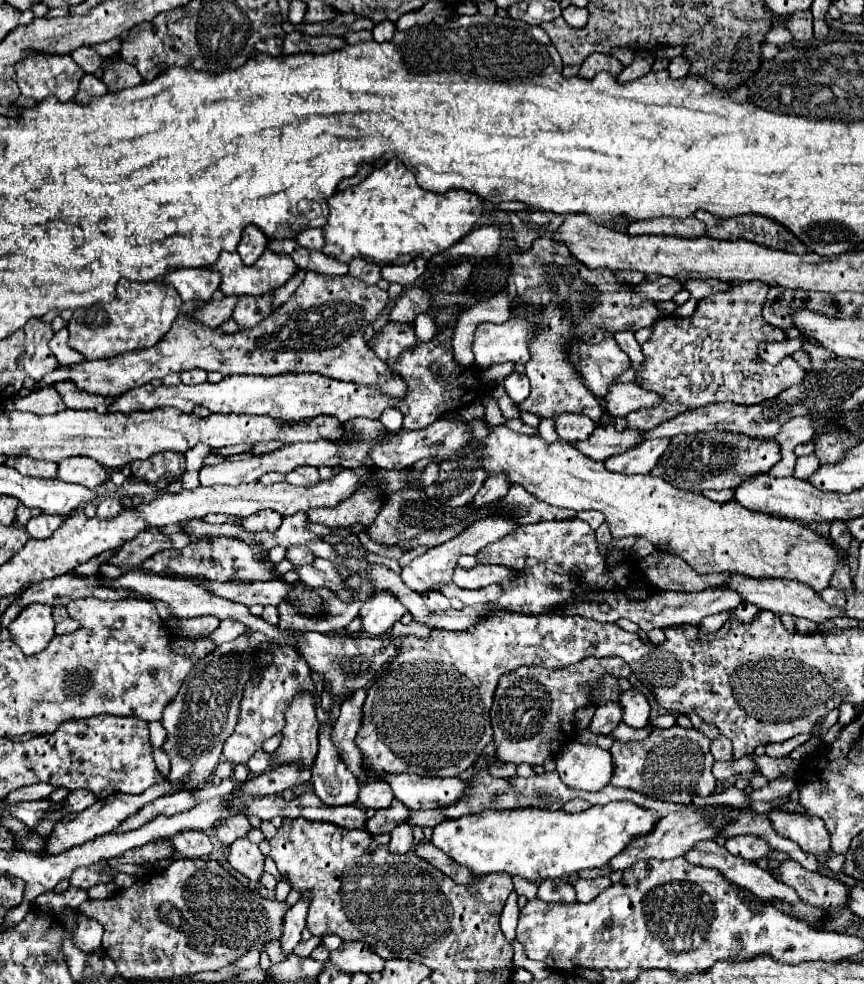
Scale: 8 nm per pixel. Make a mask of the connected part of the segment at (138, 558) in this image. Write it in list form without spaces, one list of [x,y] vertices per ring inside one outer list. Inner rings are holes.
[[[140,533],[134,537],[134,541],[128,541],[112,559],[110,563],[118,567],[138,567],[148,557],[162,549],[182,549],[184,545],[190,545],[188,533],[176,533],[176,535],[158,535],[158,533]]]

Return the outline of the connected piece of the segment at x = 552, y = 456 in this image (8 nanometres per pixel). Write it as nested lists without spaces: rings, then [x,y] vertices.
[[[494,427],[486,437],[482,455],[482,467],[490,475],[506,473],[510,483],[522,485],[528,493],[556,507],[602,511],[614,539],[648,539],[656,549],[682,557],[702,575],[728,571],[754,579],[794,579],[820,593],[830,587],[834,571],[844,563],[838,547],[806,525],[768,513],[750,513],[736,501],[718,505],[702,493],[682,491],[662,477],[612,473],[604,461],[594,461],[564,441],[546,445],[538,435],[520,435],[506,427]]]

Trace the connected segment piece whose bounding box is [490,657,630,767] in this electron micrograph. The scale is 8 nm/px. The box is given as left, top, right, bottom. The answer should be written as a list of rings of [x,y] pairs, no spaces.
[[[586,657],[570,667],[518,667],[500,677],[494,705],[490,711],[496,757],[504,763],[542,765],[548,757],[554,759],[560,747],[576,739],[574,713],[580,707],[592,705],[592,691],[598,689],[602,677],[628,677],[630,665],[620,657]]]

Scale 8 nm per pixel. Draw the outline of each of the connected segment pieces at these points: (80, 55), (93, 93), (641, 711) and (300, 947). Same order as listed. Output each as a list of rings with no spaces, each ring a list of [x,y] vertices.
[[[78,47],[70,55],[84,69],[84,73],[94,73],[100,67],[100,55],[92,47]]]
[[[84,75],[82,81],[80,81],[80,91],[78,91],[78,95],[74,99],[76,99],[76,103],[86,105],[92,97],[102,97],[106,93],[108,93],[108,89],[102,83],[102,79],[98,79],[94,75]]]
[[[632,687],[630,691],[622,693],[620,703],[624,707],[624,715],[622,715],[624,723],[628,723],[630,727],[644,727],[648,723],[650,703],[644,693],[640,693],[638,689]]]
[[[312,935],[312,937],[307,941],[300,941],[298,945],[293,950],[295,955],[300,955],[300,957],[309,957],[310,953],[320,944],[322,943],[322,937],[316,937],[316,935]]]

